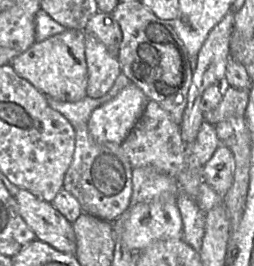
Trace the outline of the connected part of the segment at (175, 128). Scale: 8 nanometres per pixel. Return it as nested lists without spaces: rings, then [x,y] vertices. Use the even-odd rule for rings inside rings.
[[[152,100],[148,101],[141,118],[121,143],[133,169],[153,167],[158,172],[174,179],[185,168],[186,164],[195,166],[195,168],[203,168],[219,145],[220,141],[215,126],[207,121],[202,122],[196,140],[187,145],[182,139],[180,125],[176,124],[170,115]]]

